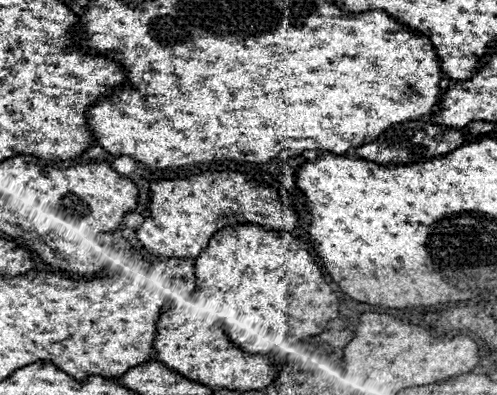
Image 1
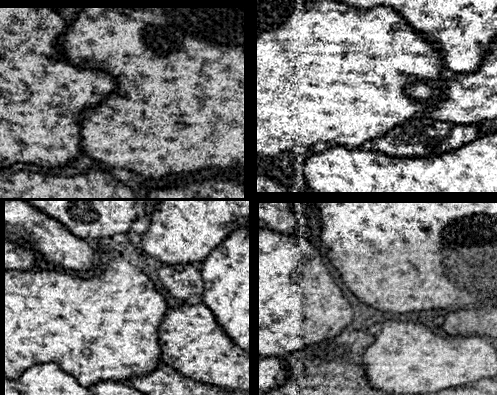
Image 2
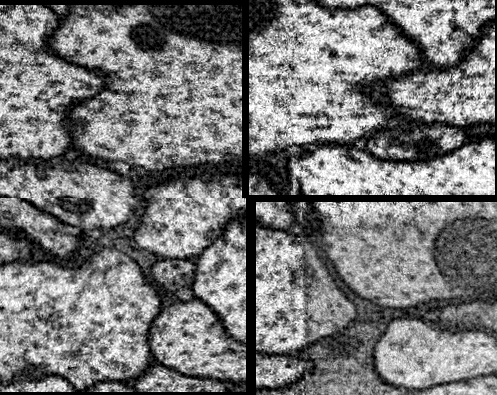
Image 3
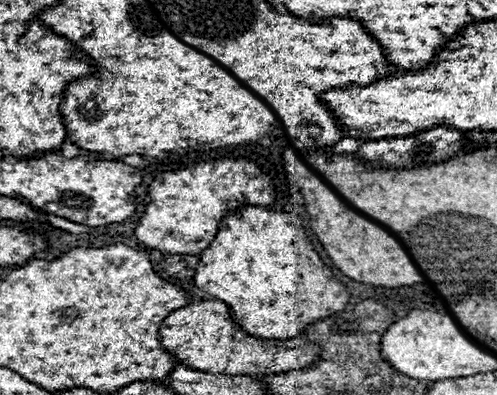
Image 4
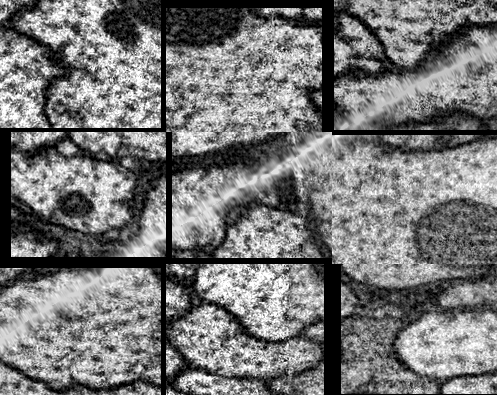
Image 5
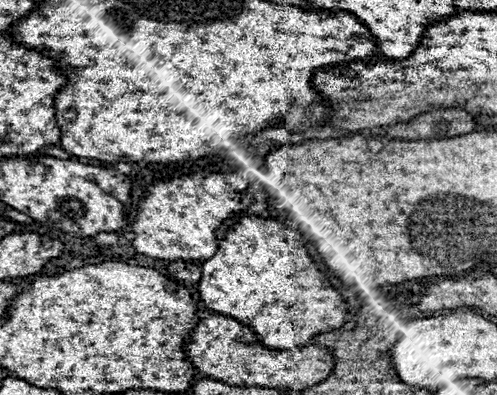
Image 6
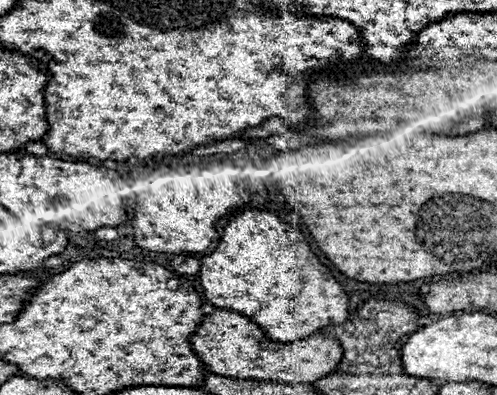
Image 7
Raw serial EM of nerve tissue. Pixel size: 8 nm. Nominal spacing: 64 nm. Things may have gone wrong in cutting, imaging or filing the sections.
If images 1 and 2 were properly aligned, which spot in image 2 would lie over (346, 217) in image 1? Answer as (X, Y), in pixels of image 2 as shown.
(360, 224)

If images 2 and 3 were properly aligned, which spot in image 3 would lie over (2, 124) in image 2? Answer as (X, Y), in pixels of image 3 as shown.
(0, 119)

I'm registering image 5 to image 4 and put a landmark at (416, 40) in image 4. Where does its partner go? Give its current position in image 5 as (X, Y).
(421, 44)

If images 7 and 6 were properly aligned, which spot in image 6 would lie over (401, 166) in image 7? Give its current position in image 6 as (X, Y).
(392, 164)

